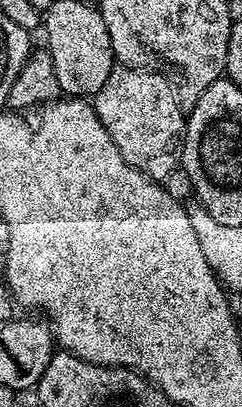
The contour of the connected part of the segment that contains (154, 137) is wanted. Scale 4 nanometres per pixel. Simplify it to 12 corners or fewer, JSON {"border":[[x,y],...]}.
{"border":[[116,67],[93,98],[125,163],[181,165],[185,109],[158,71]]}

